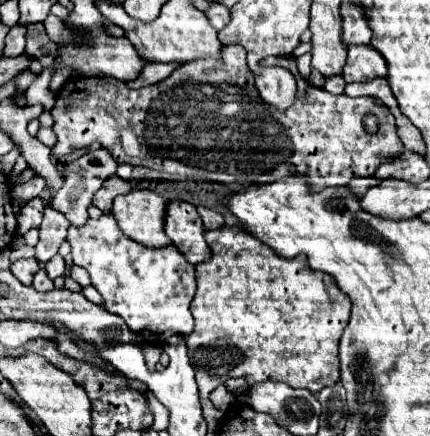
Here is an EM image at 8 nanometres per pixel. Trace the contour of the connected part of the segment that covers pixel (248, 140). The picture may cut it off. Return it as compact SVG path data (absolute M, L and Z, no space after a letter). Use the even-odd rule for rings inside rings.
M223 46L223 56L219 56L219 60L195 60L195 64L179 66L179 70L175 70L167 80L139 90L129 90L123 82L113 82L113 78L71 78L59 90L61 98L57 96L57 106L53 108L53 130L57 134L57 144L51 150L53 156L59 158L75 148L87 148L89 144L99 142L119 164L181 174L189 180L221 182L231 188L241 188L273 182L291 174L309 174L313 188L321 190L327 186L347 186L353 176L373 176L385 160L403 152L403 142L397 136L393 114L383 104L373 98L349 98L345 94L333 96L317 86L311 86L297 72L293 56L283 56L283 68L295 76L295 102L287 110L271 108L259 98L245 54L243 46ZM367 114L375 114L379 118L377 134L365 132L363 118ZM295 154L301 154L301 170L279 170L279 166Z

